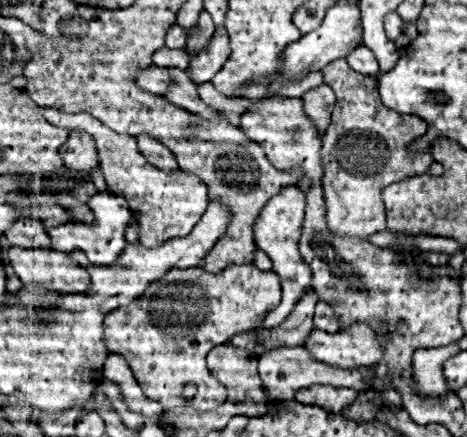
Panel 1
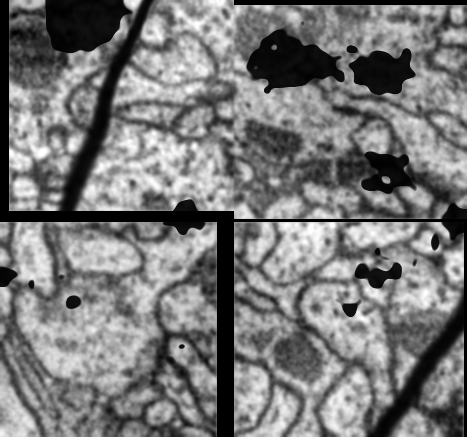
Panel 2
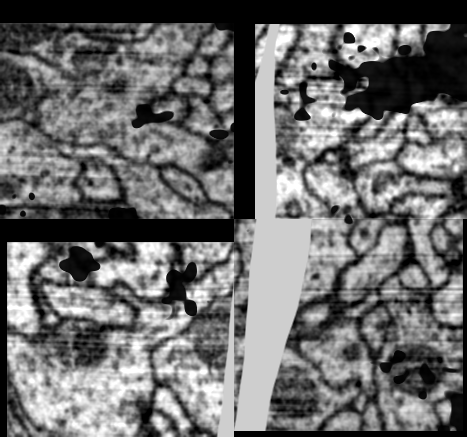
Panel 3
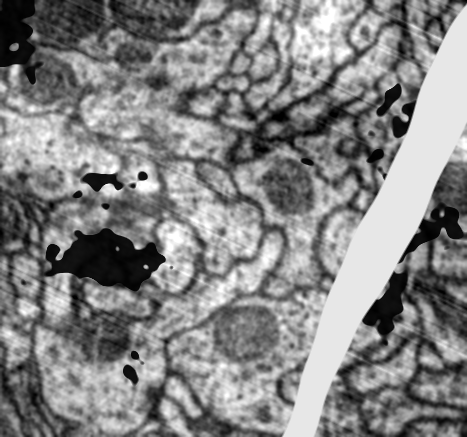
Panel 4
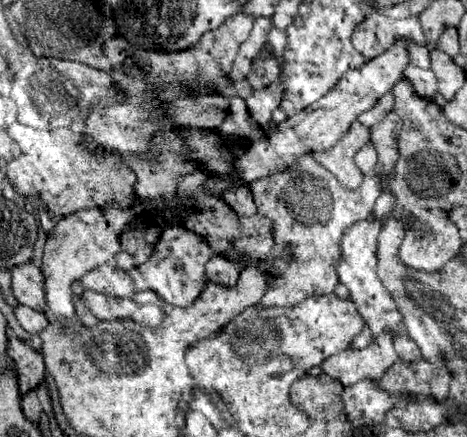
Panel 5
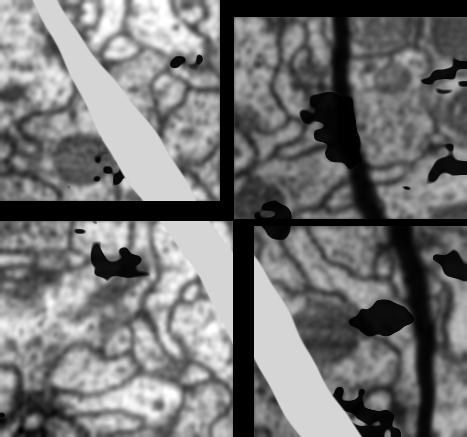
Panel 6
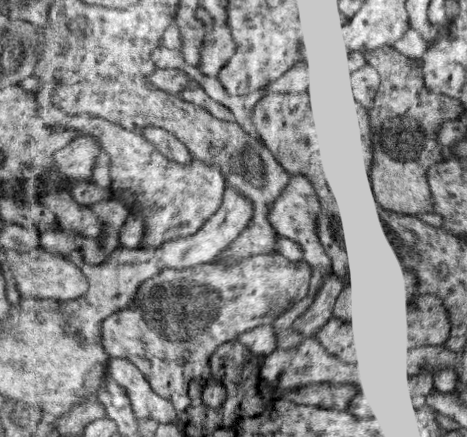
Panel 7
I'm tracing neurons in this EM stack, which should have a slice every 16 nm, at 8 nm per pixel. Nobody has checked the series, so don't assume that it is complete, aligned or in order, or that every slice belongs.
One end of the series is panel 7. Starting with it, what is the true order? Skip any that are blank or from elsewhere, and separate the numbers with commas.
7, 2, 6, 1, 3, 4, 5

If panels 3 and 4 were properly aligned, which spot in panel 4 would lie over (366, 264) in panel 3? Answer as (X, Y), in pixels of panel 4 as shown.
(364, 61)

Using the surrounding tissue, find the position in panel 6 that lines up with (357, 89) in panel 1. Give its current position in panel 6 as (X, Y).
(126, 75)

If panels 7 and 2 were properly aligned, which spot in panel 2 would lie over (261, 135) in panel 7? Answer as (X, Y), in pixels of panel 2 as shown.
(311, 324)

